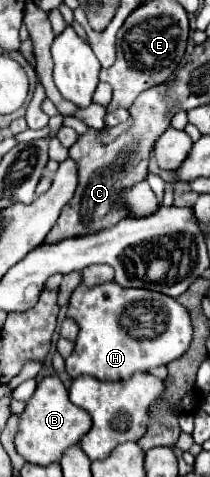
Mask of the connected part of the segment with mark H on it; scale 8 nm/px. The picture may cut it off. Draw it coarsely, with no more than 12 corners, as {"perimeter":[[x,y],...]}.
{"perimeter":[[80,285],[70,377],[128,379],[192,341],[176,299]]}

